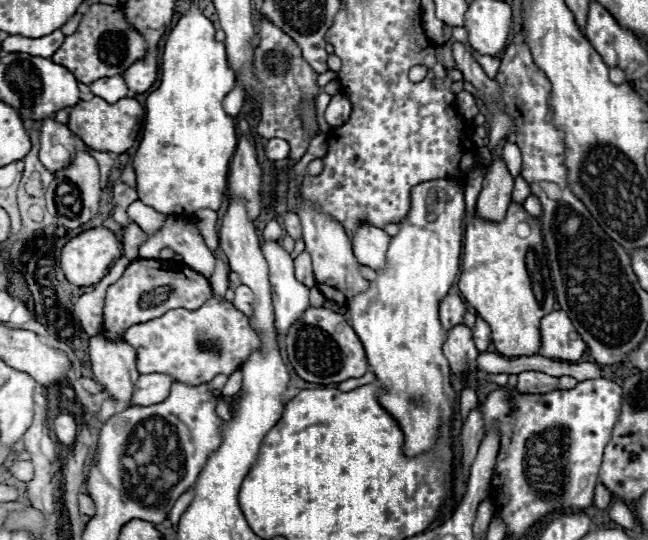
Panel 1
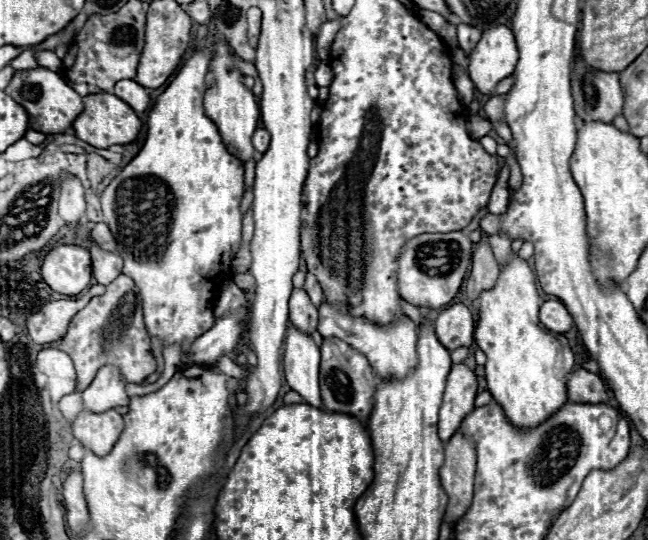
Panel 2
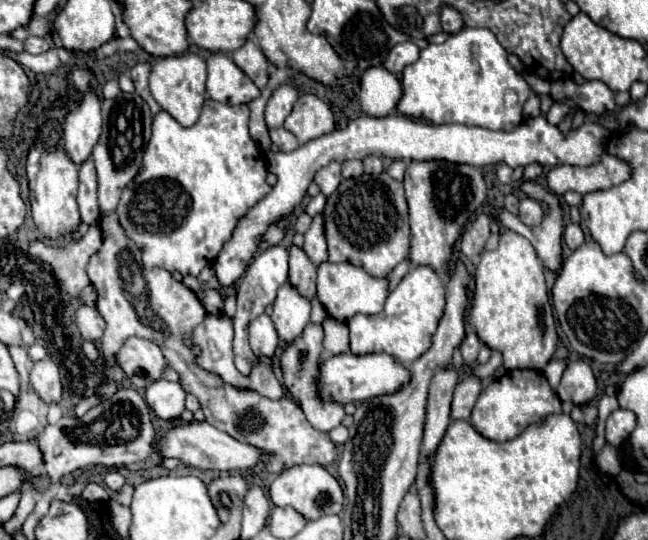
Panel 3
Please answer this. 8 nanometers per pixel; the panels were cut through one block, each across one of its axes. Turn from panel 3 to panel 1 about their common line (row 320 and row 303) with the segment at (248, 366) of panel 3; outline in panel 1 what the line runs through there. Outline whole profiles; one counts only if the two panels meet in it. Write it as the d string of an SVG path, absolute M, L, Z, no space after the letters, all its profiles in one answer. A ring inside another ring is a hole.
M238 286L236 288L236 298L234 298L234 306L244 312L246 316L252 316L252 290L248 286Z

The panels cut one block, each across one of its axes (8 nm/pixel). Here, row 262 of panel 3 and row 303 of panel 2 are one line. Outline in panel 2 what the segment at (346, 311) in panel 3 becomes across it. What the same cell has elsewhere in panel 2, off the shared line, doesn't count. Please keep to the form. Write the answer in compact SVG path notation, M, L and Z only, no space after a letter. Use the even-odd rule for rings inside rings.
M322 302L318 332L324 338L336 336L348 342L350 346L354 346L358 352L362 352L368 358L372 370L380 378L392 378L392 376L402 378L416 366L416 324L404 314L398 316L392 324L378 326L378 324L372 324L370 320L364 320L364 316L352 316L342 306Z

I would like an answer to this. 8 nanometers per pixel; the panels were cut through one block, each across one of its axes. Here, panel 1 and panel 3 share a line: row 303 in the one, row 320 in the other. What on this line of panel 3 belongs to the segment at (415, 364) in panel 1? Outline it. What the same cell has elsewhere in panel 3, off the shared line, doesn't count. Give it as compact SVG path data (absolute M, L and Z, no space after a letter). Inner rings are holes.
M428 266L412 268L396 290L390 292L386 306L380 314L374 316L354 316L348 322L350 328L350 350L356 356L364 354L390 354L400 364L410 364L420 358L432 346L432 334L438 328L438 322L446 306L446 288L440 276Z

